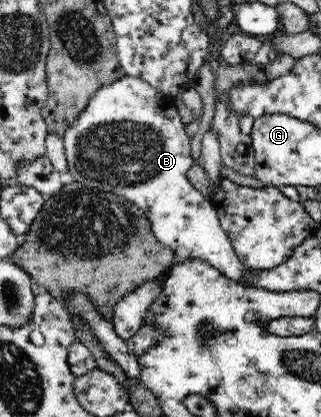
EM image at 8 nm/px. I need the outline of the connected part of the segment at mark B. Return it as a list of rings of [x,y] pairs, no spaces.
[[[129,75],[98,90],[89,99],[87,107],[77,115],[77,120],[68,125],[62,137],[69,173],[82,185],[114,193],[134,203],[150,219],[157,241],[175,252],[173,264],[187,258],[203,259],[225,277],[245,283],[247,268],[237,257],[229,233],[221,227],[214,205],[187,180],[187,172],[194,159],[186,127],[174,105],[175,98],[160,93],[143,79]]]

